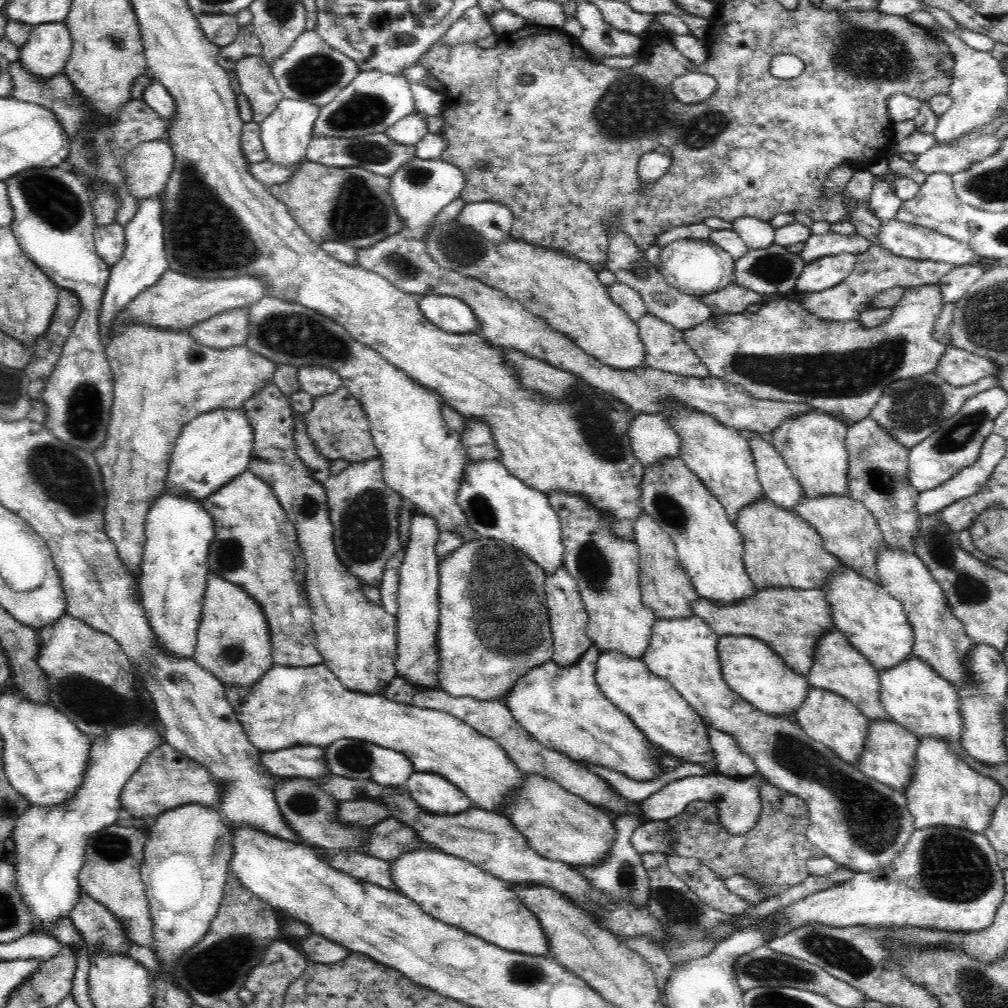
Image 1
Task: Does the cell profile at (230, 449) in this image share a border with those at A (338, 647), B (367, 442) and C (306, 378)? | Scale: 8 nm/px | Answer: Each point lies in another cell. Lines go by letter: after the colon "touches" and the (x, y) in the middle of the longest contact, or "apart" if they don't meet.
A: touches (252, 432)
B: apart
C: apart

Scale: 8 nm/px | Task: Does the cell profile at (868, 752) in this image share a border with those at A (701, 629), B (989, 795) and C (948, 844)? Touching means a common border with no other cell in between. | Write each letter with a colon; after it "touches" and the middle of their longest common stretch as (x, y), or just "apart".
A: touches (877, 780)
B: touches (913, 764)
C: apart

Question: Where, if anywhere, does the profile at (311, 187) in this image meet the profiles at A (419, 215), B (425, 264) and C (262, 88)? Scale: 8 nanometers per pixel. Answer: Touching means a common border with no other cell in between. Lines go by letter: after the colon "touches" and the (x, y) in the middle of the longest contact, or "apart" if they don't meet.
A: touches (393, 202)
B: touches (379, 240)
C: apart

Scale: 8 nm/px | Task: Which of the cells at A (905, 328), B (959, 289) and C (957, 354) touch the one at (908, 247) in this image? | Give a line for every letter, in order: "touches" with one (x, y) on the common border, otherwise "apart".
A: apart
B: touches (966, 263)
C: apart

